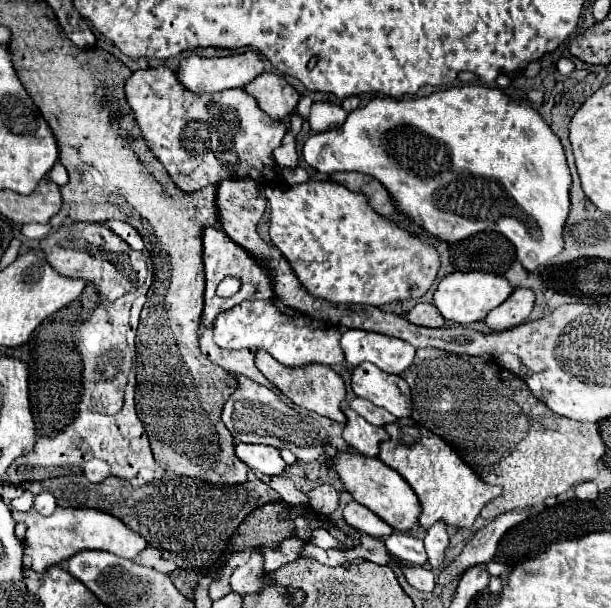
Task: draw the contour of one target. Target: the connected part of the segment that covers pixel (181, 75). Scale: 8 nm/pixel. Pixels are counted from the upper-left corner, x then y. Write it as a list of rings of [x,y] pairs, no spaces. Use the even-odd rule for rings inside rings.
[[[246,51],[240,55],[230,55],[230,57],[198,57],[190,55],[180,61],[176,69],[176,77],[180,85],[184,85],[188,91],[196,93],[216,93],[224,89],[234,89],[234,87],[244,87],[248,81],[258,77],[264,71],[262,59],[254,51]]]

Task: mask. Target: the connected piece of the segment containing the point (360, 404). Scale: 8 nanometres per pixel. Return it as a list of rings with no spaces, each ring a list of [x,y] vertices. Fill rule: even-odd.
[[[362,397],[352,399],[352,401],[350,401],[350,407],[352,407],[358,415],[362,415],[368,423],[374,423],[374,425],[380,425],[380,427],[386,425],[386,423],[394,423],[394,421],[396,421],[396,417],[394,417],[392,413],[386,413],[386,409],[374,405],[372,401],[362,399]]]

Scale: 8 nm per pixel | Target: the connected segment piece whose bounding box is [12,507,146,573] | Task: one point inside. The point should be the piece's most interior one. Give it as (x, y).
(53, 540)

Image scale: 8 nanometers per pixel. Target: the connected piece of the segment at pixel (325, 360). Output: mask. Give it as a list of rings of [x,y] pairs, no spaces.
[[[276,297],[268,301],[242,301],[228,311],[222,311],[214,321],[214,341],[224,349],[258,347],[276,357],[282,365],[302,367],[310,363],[336,365],[344,363],[340,349],[340,331],[326,331],[326,323],[282,305]]]

